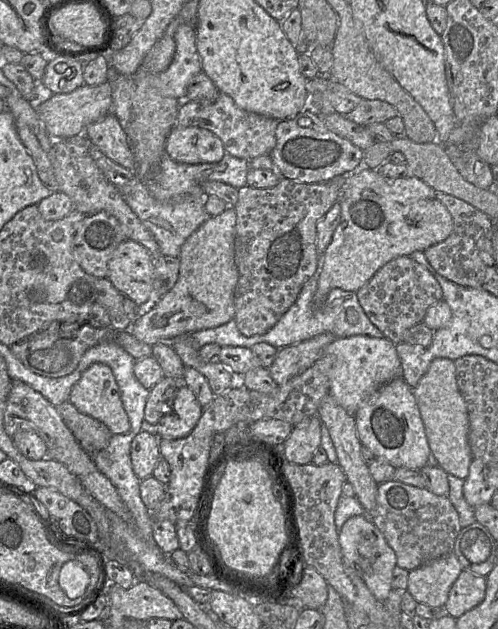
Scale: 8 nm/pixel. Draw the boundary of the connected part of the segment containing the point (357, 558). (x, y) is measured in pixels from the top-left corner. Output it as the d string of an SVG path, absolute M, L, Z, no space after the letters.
M357 515L344 523L338 540L344 558L363 579L370 592L377 600L385 601L392 590L393 571L397 566L397 557L382 532L368 516Z

